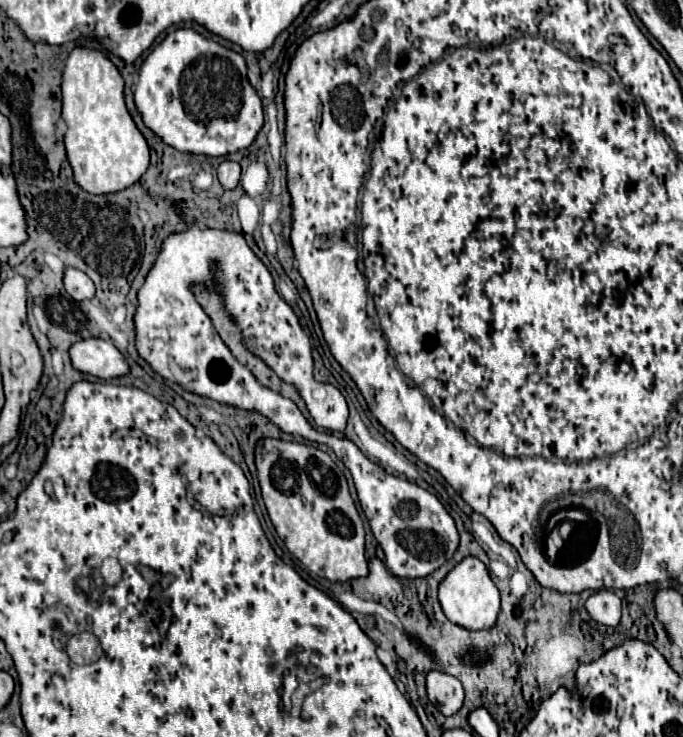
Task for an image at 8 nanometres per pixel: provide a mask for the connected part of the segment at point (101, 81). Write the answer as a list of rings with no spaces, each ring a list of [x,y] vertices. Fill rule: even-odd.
[[[77,46],[71,50],[65,72],[63,72],[63,120],[67,124],[65,132],[65,146],[67,146],[67,156],[73,166],[73,174],[77,184],[91,192],[91,194],[111,194],[125,190],[133,186],[147,170],[149,166],[149,146],[143,138],[143,134],[137,130],[127,106],[125,106],[125,96],[123,96],[123,76],[119,68],[111,62],[107,54],[95,48],[85,48]]]

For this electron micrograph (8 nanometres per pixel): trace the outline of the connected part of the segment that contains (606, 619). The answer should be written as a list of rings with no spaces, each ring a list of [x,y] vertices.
[[[599,590],[589,596],[585,602],[585,608],[589,616],[605,626],[617,626],[619,624],[619,598],[611,590]]]

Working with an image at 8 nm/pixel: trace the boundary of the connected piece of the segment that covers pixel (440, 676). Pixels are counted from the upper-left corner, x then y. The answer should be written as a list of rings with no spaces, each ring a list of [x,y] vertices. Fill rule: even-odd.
[[[431,670],[427,674],[427,696],[445,716],[455,714],[463,706],[461,682],[455,676],[439,670]]]

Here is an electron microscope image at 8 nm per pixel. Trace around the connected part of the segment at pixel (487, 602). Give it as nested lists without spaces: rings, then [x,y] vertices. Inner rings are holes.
[[[465,556],[459,564],[455,564],[447,576],[439,584],[439,602],[445,612],[445,616],[463,628],[469,630],[487,630],[495,624],[497,614],[499,614],[499,590],[495,582],[489,576],[487,566],[475,558],[475,556]]]

